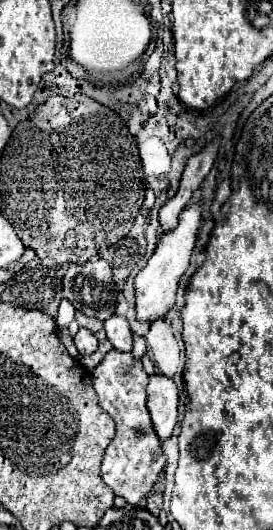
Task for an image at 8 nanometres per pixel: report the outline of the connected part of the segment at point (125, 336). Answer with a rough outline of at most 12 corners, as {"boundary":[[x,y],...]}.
{"boundary":[[125,316],[105,322],[113,348],[131,352],[133,332]]}

